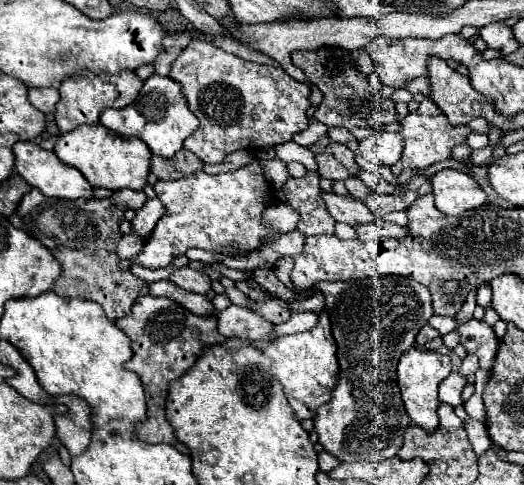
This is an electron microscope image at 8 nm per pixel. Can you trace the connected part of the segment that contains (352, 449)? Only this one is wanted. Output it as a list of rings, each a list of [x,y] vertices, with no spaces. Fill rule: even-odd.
[[[378,276],[348,282],[318,282],[316,288],[326,298],[326,312],[332,324],[332,336],[338,344],[338,384],[332,390],[332,400],[322,404],[314,416],[314,430],[326,452],[342,462],[356,460],[386,460],[396,456],[402,446],[402,434],[410,424],[396,384],[396,364],[402,352],[414,346],[414,338],[432,312],[432,298],[424,284],[406,276]]]

